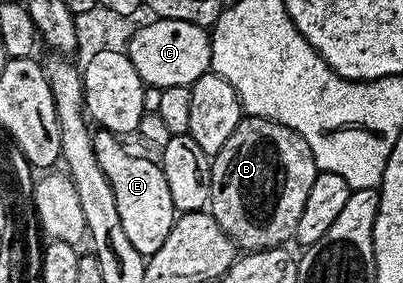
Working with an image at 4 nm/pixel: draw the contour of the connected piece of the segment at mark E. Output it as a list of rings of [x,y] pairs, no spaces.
[[[96,129],[92,133],[92,138],[94,155],[97,156],[97,162],[113,188],[121,226],[137,252],[148,258],[163,246],[177,217],[163,167],[156,161],[154,163],[149,158],[125,150],[120,144],[122,141],[109,130]]]

